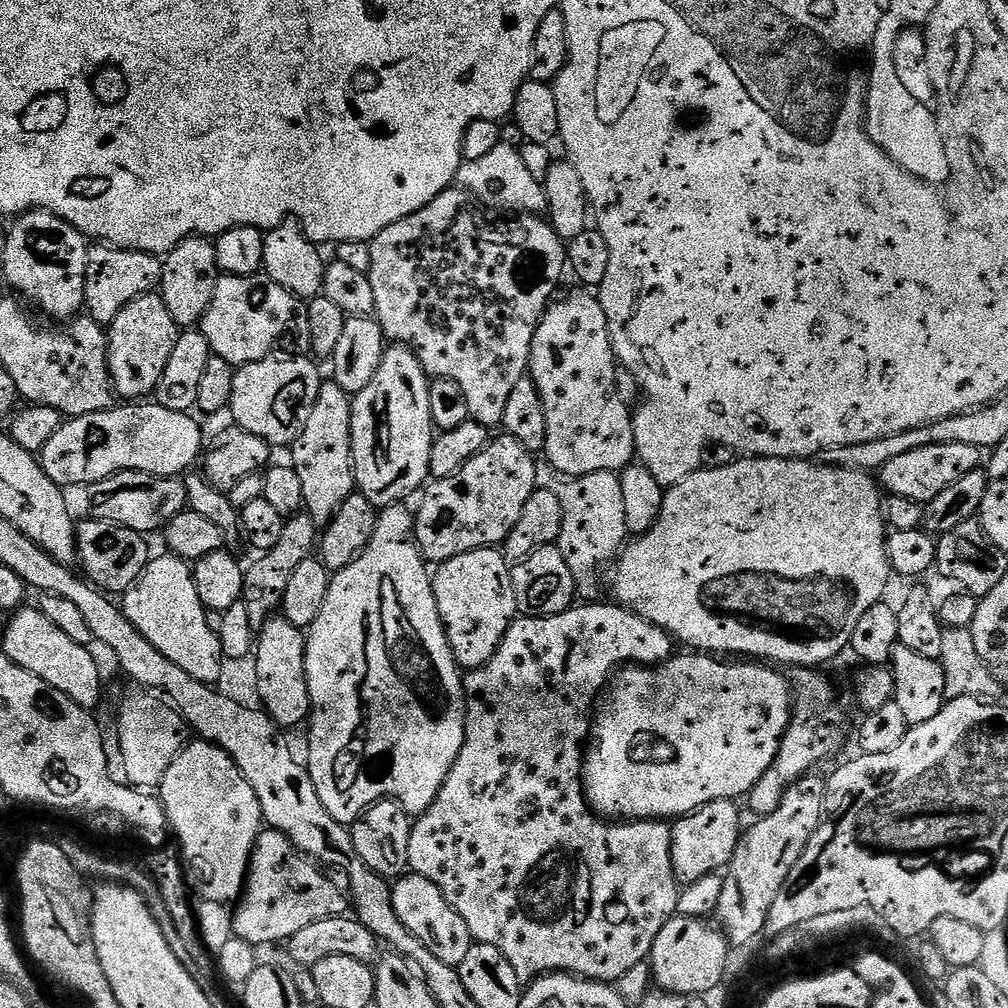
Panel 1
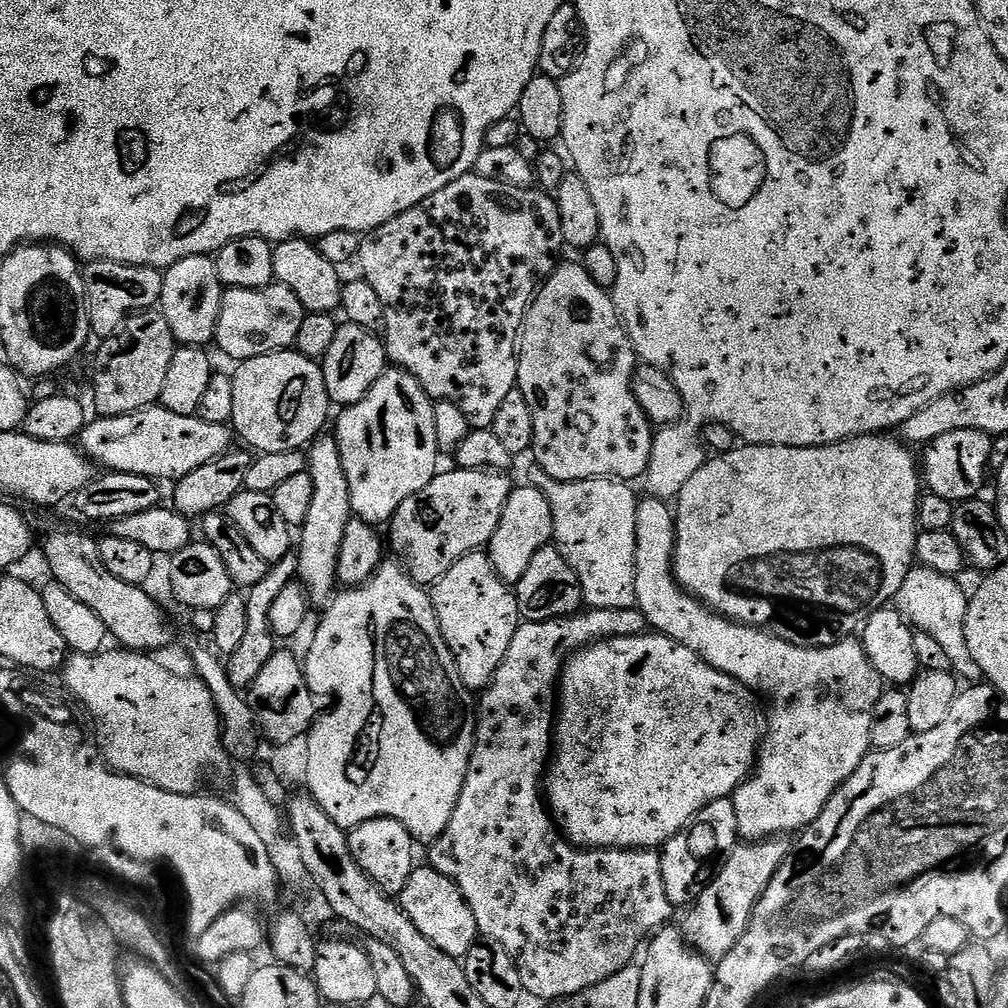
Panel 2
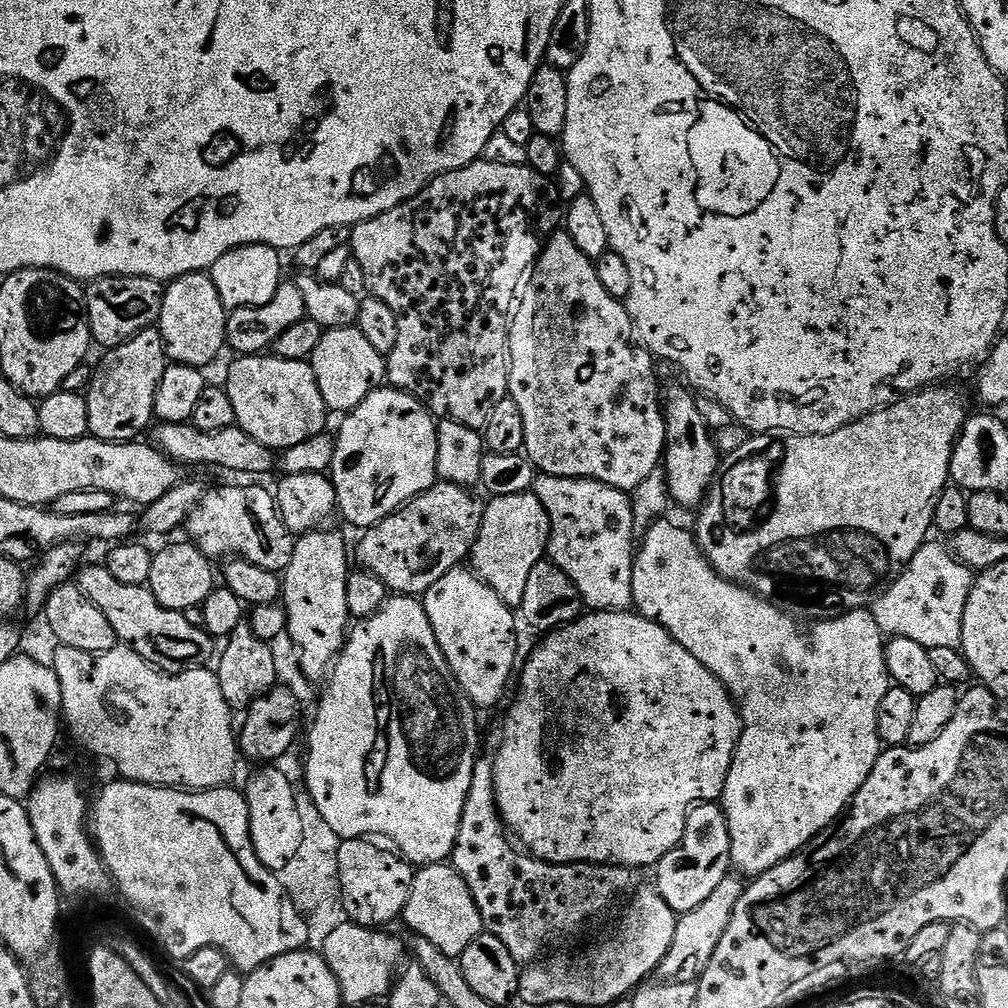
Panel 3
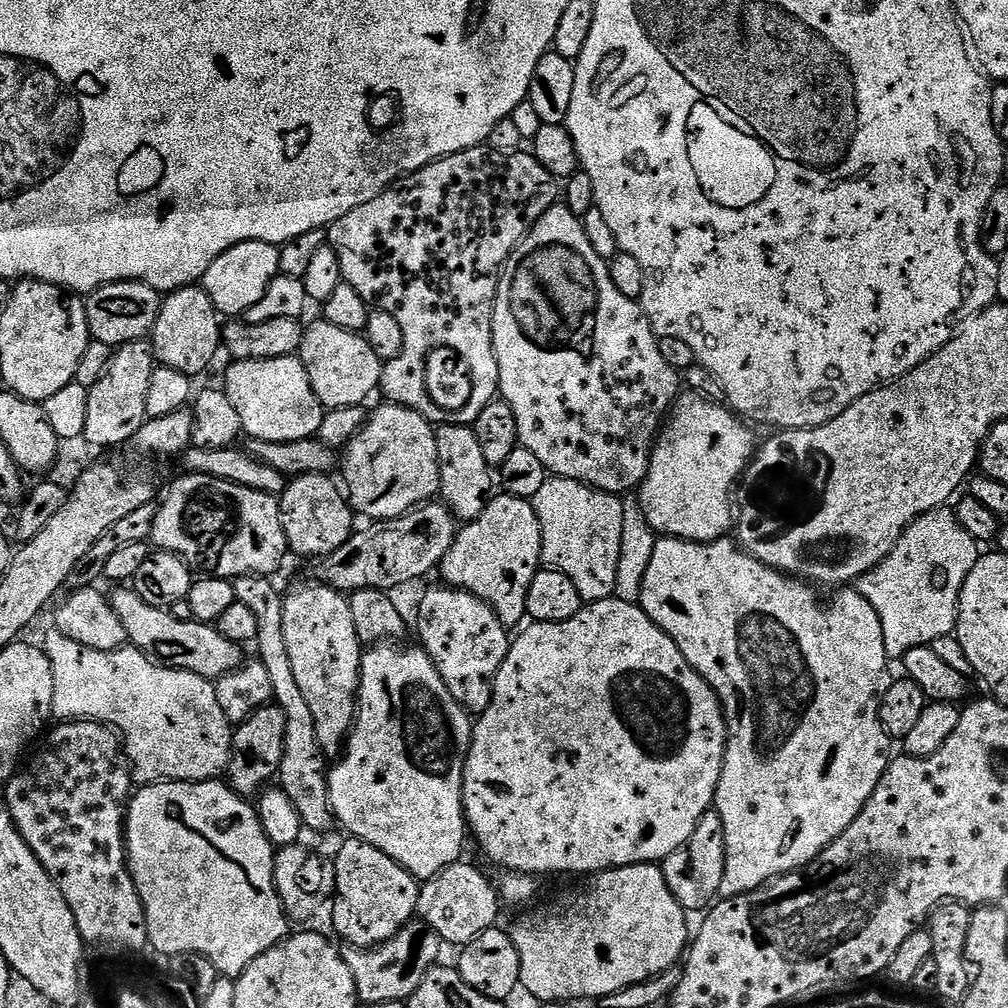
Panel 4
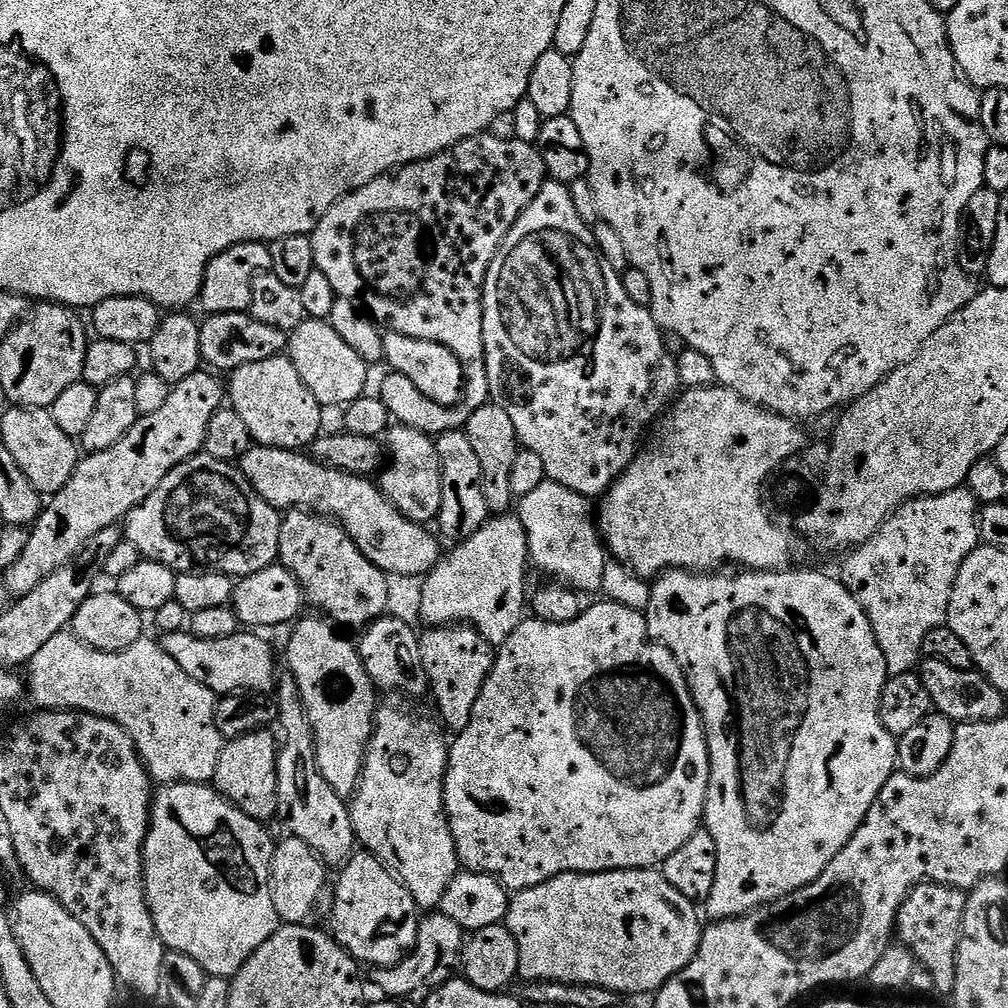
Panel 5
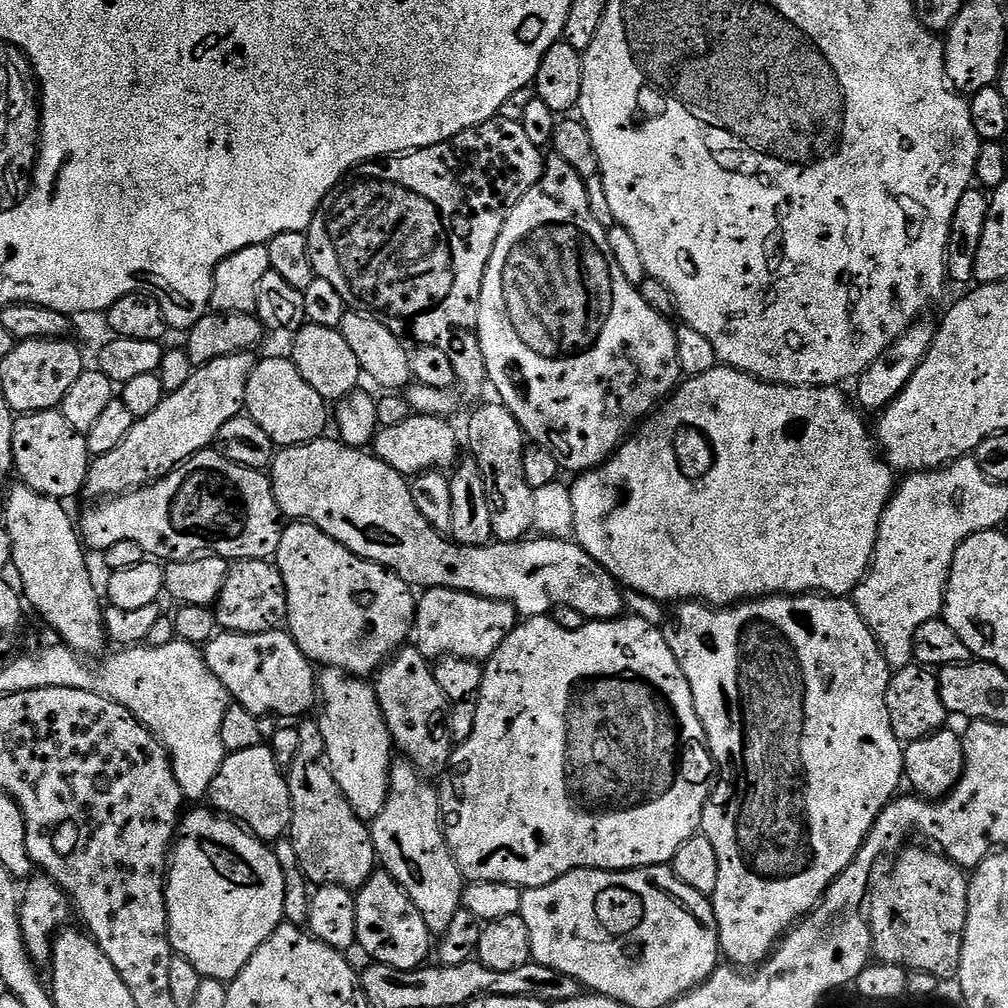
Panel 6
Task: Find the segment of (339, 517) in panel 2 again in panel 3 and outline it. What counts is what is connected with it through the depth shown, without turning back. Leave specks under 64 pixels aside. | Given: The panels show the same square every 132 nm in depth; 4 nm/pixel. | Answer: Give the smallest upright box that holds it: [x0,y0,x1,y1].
[282,530,350,681]

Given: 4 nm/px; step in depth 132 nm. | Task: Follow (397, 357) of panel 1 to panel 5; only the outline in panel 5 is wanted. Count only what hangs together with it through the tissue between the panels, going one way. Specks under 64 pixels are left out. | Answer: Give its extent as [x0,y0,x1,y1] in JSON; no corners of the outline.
[379,426,442,525]

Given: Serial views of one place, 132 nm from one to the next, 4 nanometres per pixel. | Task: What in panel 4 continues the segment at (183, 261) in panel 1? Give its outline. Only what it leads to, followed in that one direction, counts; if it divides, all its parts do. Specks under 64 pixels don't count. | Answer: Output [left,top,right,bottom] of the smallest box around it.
[150,287,222,378]

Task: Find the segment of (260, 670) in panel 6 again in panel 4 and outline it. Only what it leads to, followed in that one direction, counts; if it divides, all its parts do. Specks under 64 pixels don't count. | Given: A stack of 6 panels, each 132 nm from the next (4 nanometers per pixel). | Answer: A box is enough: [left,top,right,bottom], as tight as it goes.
[110,586,246,681]

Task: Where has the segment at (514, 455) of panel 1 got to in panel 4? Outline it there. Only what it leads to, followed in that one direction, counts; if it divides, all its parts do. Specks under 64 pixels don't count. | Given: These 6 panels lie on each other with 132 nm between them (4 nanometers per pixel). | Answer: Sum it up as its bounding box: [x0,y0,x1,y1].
[319,502,458,594]

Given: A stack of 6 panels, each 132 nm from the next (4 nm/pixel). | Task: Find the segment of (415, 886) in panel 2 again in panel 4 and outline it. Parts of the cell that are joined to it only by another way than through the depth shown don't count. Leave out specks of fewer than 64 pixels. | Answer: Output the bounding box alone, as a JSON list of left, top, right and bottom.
[416,862,502,946]

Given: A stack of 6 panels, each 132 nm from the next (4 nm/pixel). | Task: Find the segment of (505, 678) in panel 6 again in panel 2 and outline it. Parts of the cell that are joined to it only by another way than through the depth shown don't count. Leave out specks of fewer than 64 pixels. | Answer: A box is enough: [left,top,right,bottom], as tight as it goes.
[546,634,762,850]

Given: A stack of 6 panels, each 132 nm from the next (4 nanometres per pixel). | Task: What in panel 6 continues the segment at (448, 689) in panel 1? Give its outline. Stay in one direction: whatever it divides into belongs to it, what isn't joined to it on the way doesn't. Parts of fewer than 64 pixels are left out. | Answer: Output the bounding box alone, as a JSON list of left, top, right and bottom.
[370,763,466,934]

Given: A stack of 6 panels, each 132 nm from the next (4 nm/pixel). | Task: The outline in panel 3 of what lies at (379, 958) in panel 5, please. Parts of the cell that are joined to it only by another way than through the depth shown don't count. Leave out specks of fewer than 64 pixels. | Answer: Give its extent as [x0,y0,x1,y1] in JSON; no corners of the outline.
[338,838,414,930]

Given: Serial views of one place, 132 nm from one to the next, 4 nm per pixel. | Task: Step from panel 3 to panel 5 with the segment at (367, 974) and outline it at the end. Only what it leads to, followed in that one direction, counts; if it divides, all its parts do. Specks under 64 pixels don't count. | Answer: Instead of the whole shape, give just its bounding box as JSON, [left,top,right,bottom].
[375,910,466,998]

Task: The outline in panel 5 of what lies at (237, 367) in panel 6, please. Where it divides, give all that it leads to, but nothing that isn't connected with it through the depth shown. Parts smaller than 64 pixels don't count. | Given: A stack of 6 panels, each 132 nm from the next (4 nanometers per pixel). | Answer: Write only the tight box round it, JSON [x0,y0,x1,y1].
[3,370,226,598]

